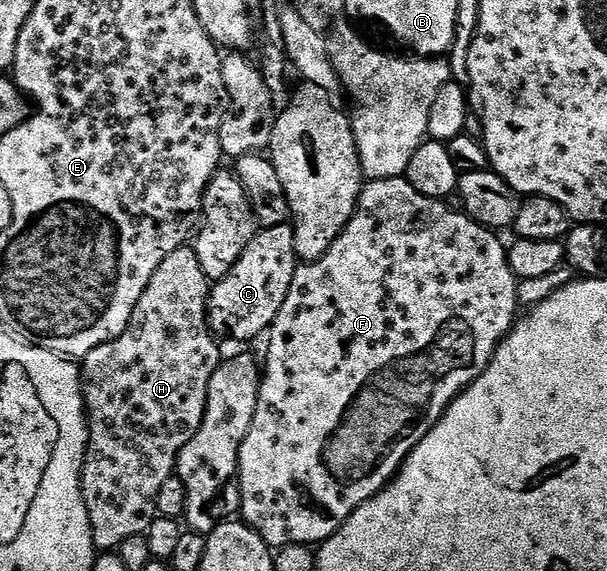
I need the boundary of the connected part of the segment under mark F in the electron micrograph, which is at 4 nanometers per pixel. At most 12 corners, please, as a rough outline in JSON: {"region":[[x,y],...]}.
{"region":[[365,182],[267,332],[240,511],[319,545],[517,322],[495,230]]}

